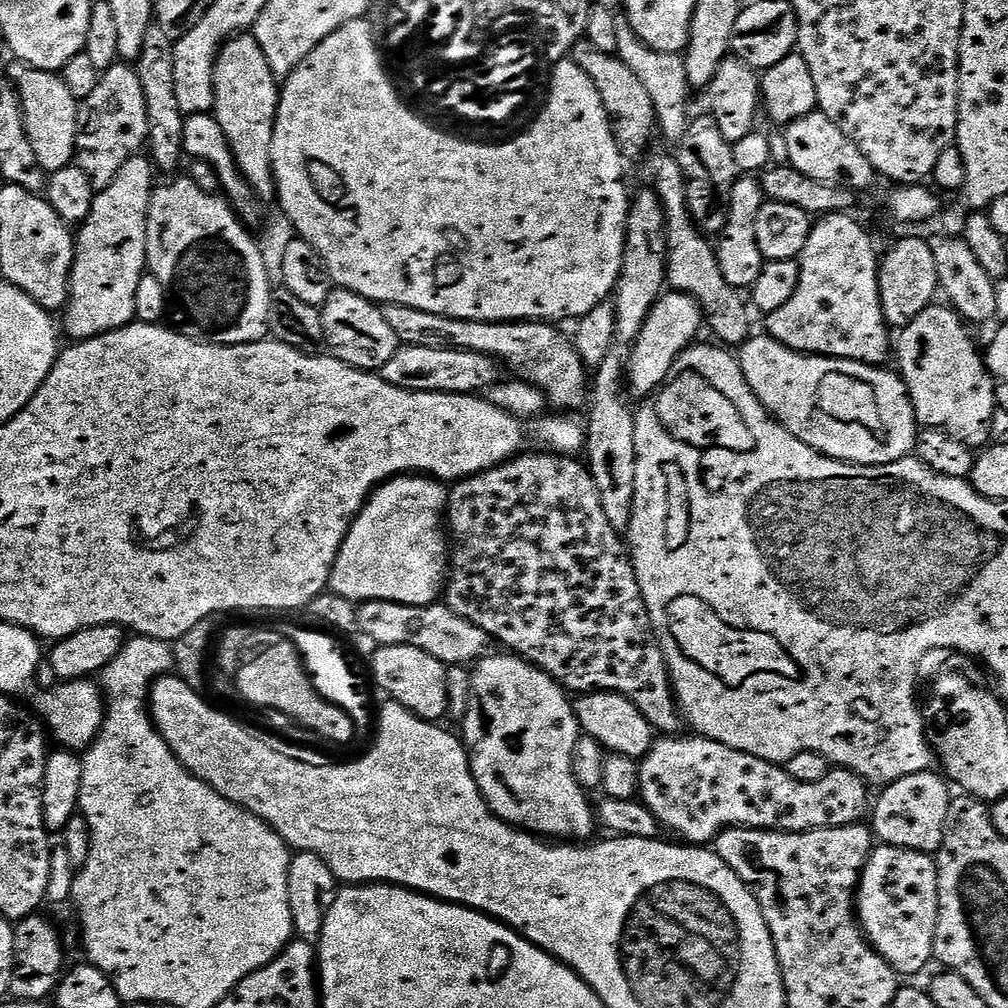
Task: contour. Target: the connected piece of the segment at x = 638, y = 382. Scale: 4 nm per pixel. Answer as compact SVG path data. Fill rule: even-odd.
M675 290L665 291L652 308L651 315L648 316L643 330L632 346L632 354L626 361L626 376L630 381L630 388L632 384L636 392L651 393L657 387L656 376L660 382L667 381L670 373L677 367L680 357L697 343L696 335L705 324L704 309L694 297Z

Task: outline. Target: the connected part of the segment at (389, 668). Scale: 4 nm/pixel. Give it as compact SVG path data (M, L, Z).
M380 646L372 656L372 672L395 703L406 706L415 716L433 722L443 721L450 708L448 668L438 658L414 646Z

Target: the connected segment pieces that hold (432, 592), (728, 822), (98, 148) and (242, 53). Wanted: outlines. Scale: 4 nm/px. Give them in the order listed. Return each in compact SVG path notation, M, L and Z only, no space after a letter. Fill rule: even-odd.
M405 474L384 481L352 523L332 569L331 591L353 602L437 603L450 568L450 540L445 528L448 493L441 481L427 474Z
M668 734L655 741L652 751L648 753L640 764L639 789L643 805L652 812L660 824L664 825L667 829L668 827L672 828L682 836L680 837L681 839L693 845L711 845L720 837L720 833L725 832L727 828L762 828L769 832L818 832L822 828L841 828L842 826L859 824L869 819L870 809L874 804L873 797L871 795L868 797L868 788L870 788L869 781L865 780L863 776L859 776L856 772L851 772L848 768L833 767L828 772L826 778L822 778L822 782L798 782L781 765L772 764L770 761L763 760L762 758L754 758L754 754L739 752L730 746L719 744L717 740L709 740L707 738L679 740L680 738L679 735Z
M118 62L100 77L98 89L84 106L81 132L77 136L77 167L86 171L97 191L108 189L114 178L131 156L146 145L149 132L149 114L146 108L145 88L131 65Z
M233 35L221 48L220 57L216 60L214 115L231 142L237 164L249 176L251 183L264 194L268 191L271 193L274 188L272 143L280 106L280 89L272 63L268 61L264 47L255 35Z

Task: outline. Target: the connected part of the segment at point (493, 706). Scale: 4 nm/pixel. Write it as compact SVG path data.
M489 654L474 668L476 705L469 710L464 728L468 732L484 732L470 744L472 773L480 793L493 814L507 824L541 838L559 838L564 842L587 841L598 824L594 819L593 806L588 805L589 793L580 787L572 772L574 746L582 735L573 701L567 700L569 697L565 689L547 671L519 655L506 655L510 656Z

